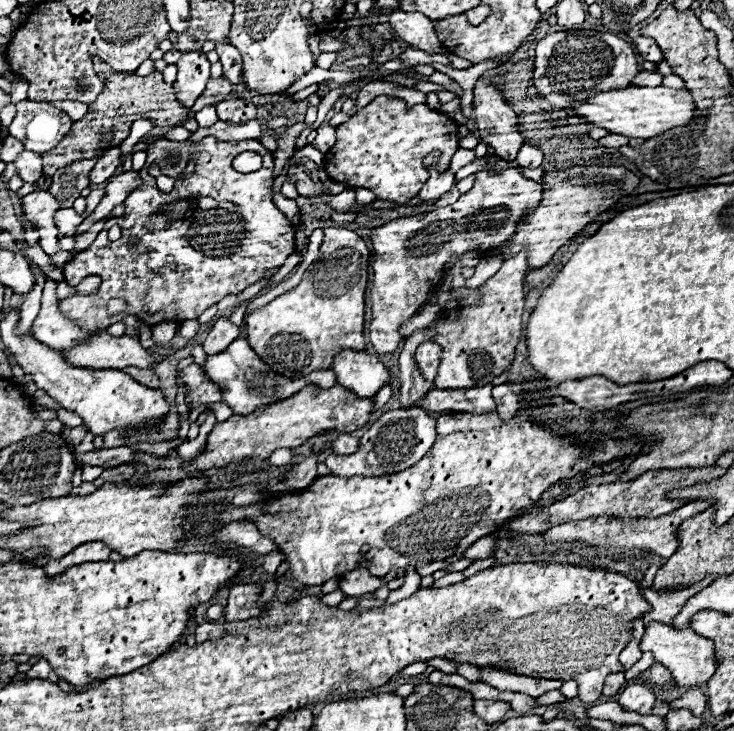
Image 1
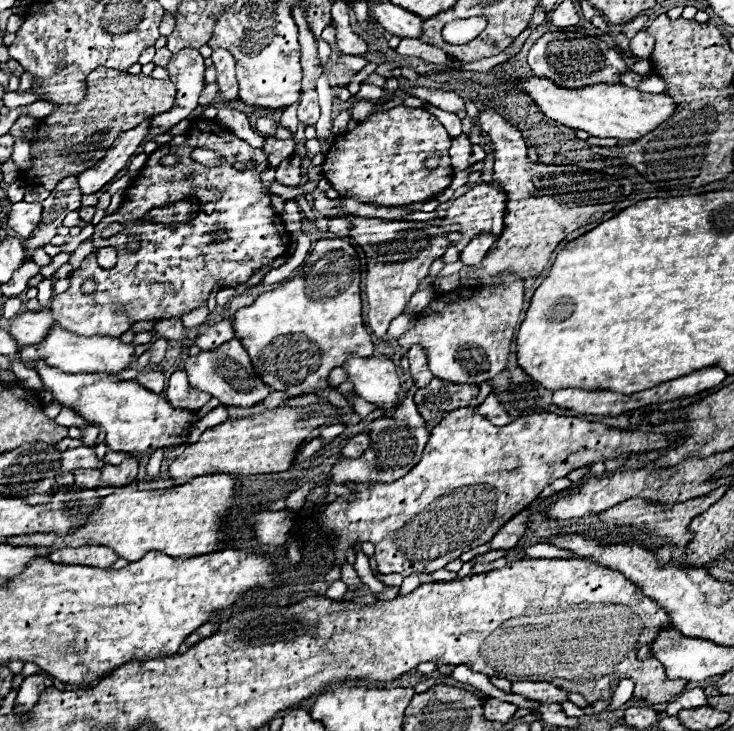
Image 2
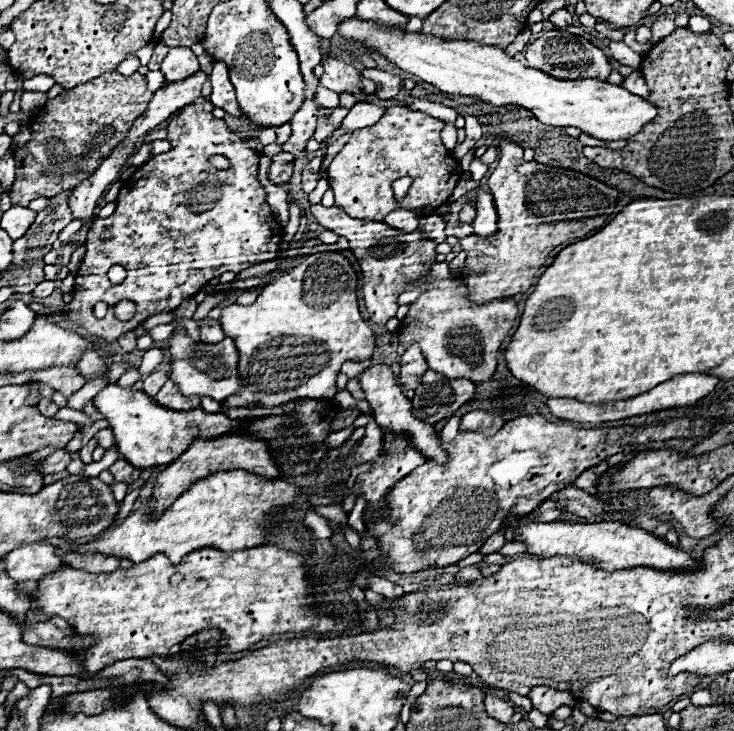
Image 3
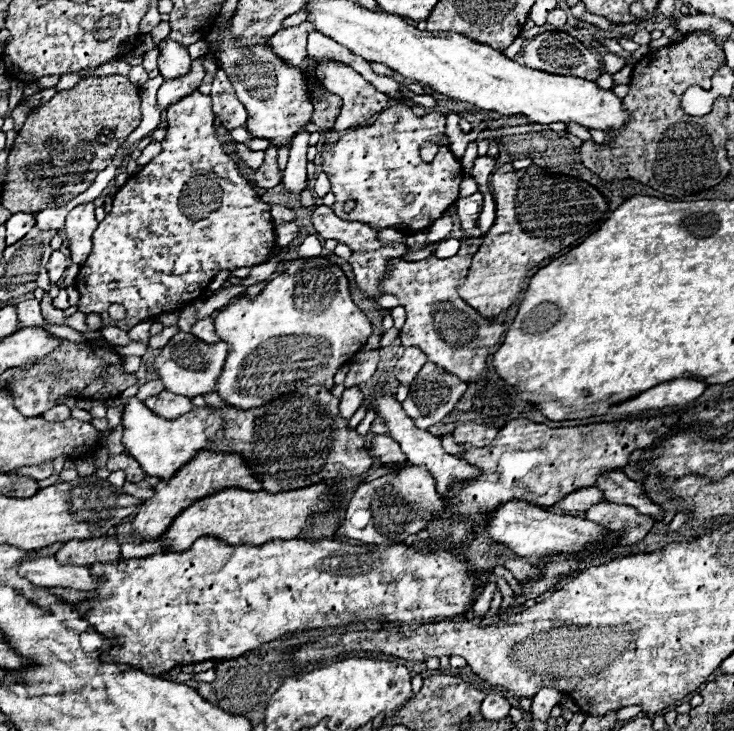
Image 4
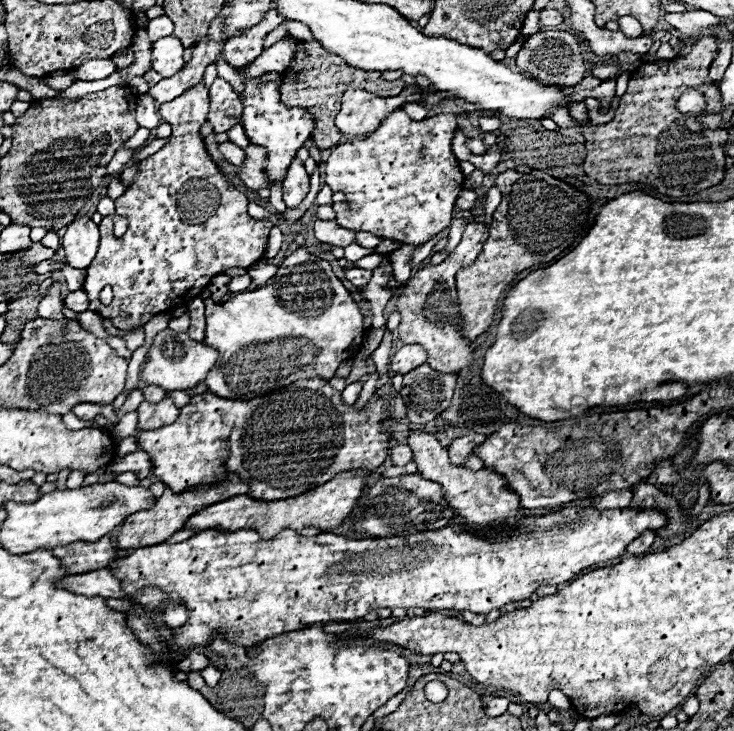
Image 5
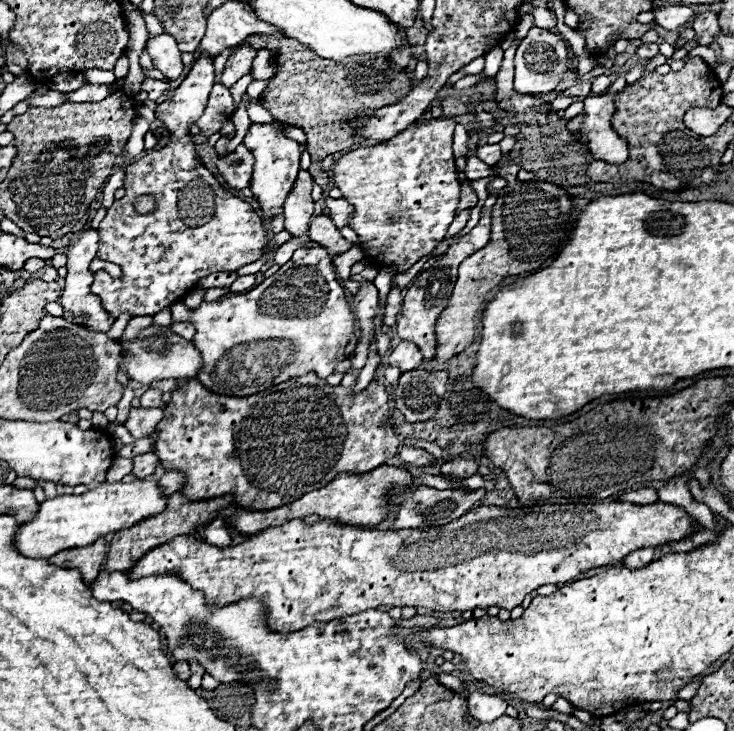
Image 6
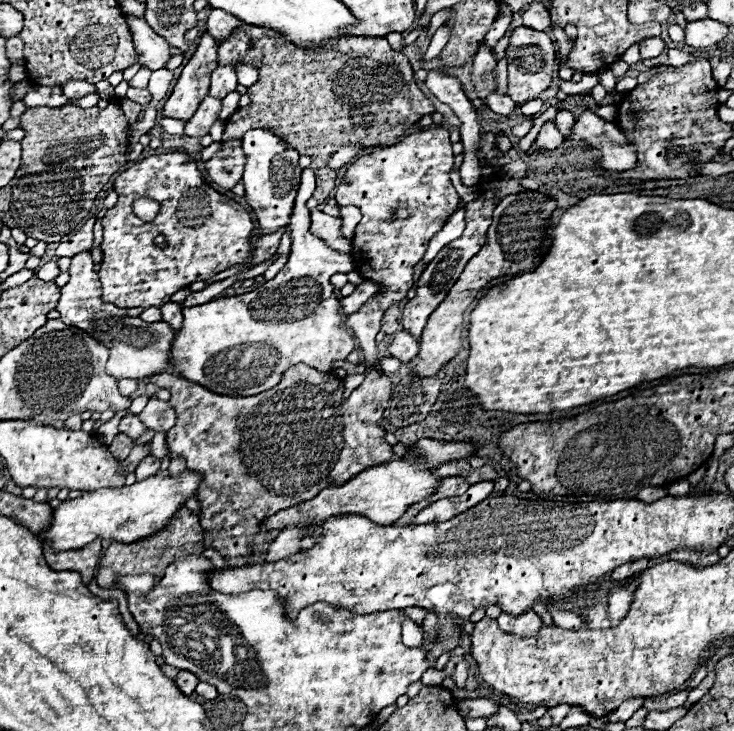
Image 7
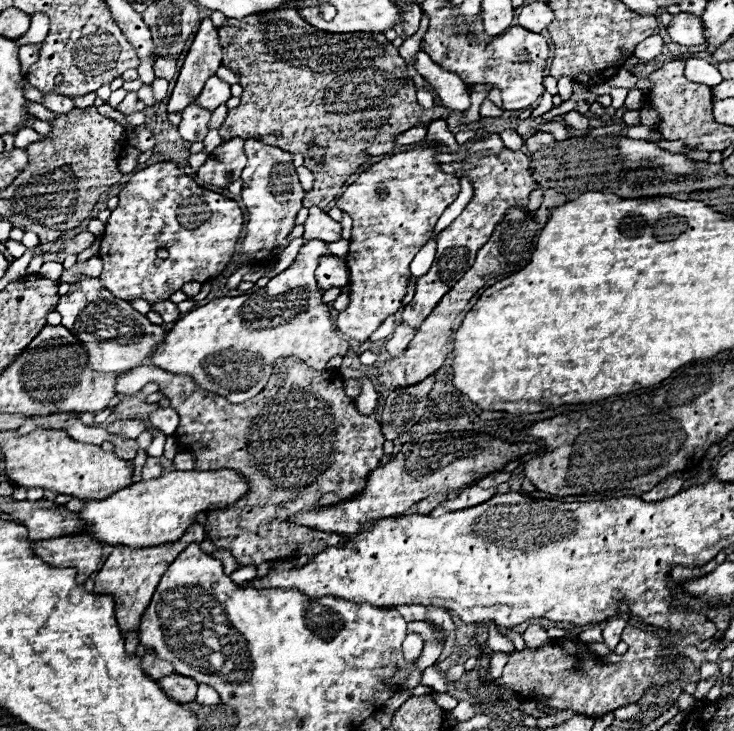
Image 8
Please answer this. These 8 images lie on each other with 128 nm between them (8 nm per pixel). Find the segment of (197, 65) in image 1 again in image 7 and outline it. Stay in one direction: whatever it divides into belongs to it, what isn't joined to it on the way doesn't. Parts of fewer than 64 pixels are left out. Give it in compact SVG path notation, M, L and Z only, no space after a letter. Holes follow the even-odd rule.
M124 14L124 18L126 18L128 30L132 34L132 42L134 42L140 66L144 66L148 70L164 68L166 62L170 60L168 42L162 36L158 36L142 18L128 16L128 14Z

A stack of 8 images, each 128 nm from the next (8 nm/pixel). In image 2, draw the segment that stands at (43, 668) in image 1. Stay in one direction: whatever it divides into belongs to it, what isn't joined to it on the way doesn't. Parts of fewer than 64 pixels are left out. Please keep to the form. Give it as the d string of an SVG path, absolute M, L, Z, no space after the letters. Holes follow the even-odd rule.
M46 674L28 676L28 678L22 682L20 690L18 690L18 698L16 698L16 708L14 708L14 712L18 714L18 706L24 708L24 710L34 708L36 702L38 702L38 698L40 698L40 694L42 694L42 690L46 690L46 688L50 688L50 686L52 686L52 680L50 680Z

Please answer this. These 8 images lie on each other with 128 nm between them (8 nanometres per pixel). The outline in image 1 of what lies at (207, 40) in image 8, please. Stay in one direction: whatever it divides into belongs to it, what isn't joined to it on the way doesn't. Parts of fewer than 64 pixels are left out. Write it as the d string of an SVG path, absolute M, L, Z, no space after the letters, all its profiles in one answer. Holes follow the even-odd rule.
M206 136L206 138L202 138L202 140L200 140L200 142L196 142L196 144L190 144L188 140L186 140L186 142L172 142L172 140L158 140L158 142L156 142L156 144L152 144L152 146L150 146L150 148L146 150L146 152L148 152L148 160L146 160L146 164L144 164L144 168L140 170L140 178L142 178L142 184L140 184L140 186L138 186L138 188L136 188L136 190L134 190L134 192L132 192L132 194L130 194L130 196L128 196L128 198L124 200L124 206L126 206L126 214L124 214L122 218L114 218L114 226L120 226L120 228L122 228L122 238L120 238L120 240L114 240L114 242L112 242L112 240L108 240L108 236L106 236L106 232L104 232L104 238L102 238L102 232L100 232L100 234L98 234L98 238L96 238L96 240L92 242L92 246L90 246L88 250L84 250L84 252L78 252L78 254L76 254L76 256L72 258L72 262L68 262L68 264L64 266L64 276L66 276L66 282L68 282L68 286L72 286L72 288L74 288L74 286L78 286L78 284L80 284L80 280L84 280L84 278L86 278L86 276L90 276L90 274L100 274L100 278L102 278L102 284L100 284L100 288L98 288L98 292L96 292L96 294L90 294L90 296L86 296L86 294L80 294L80 292L76 292L76 294L72 294L72 296L68 296L68 298L64 298L64 300L60 300L60 310L62 310L62 314L66 314L66 318L70 318L70 320L72 320L72 322L74 322L76 326L82 326L82 330L86 330L88 334L96 334L98 330L106 330L108 326L112 326L112 324L116 324L116 322L122 322L122 320L124 320L124 316L128 316L128 314L132 314L132 316L136 316L136 318L138 318L140 322L144 322L144 324L148 324L148 326L156 326L156 324L160 324L160 322L168 322L168 320L174 320L174 322L182 322L182 320L192 320L192 318L198 318L198 316L200 316L200 314L202 314L202 312L204 312L206 308L210 308L210 306L214 306L214 304L218 304L218 302L220 302L220 300L222 300L222 298L224 298L226 294L238 294L238 292L242 292L242 290L244 290L246 286L250 286L250 284L254 284L254 282L258 282L258 280L262 280L262 278L268 278L268 276L272 276L272 274L276 274L276 270L278 270L278 268L280 268L280 266L284 264L284 260L286 260L286 258L288 258L288 256L290 256L290 254L294 252L294 232L296 232L296 230L294 230L294 226L292 226L292 224L288 222L288 218L286 218L286 216L284 216L284 214L282 214L282 212L280 212L280 210L278 210L278 208L274 206L274 202L272 202L272 178L270 178L270 176L272 176L272 166L274 166L274 158L272 158L272 152L268 152L268 150L266 150L266 148L264 148L264 146L262 146L262 144L258 142L258 140L242 140L242 142L222 142L222 140L218 140L218 138L214 138L214 136ZM190 146L192 146L192 150L198 150L198 152L200 152L200 154L198 154L198 160L196 160L196 170L194 170L194 176L192 176L192 178L186 178L186 180L180 180L180 174L184 172L184 168L186 168L186 166L188 166L188 162L190 162ZM246 150L252 150L252 152L258 152L258 154L260 154L260 156L264 158L264 166L262 166L262 170L258 170L258 172L252 172L252 174L240 174L240 172L236 172L236 170L232 168L232 160L234 160L234 158L236 158L238 154L242 154L242 152L246 152ZM166 152L178 152L178 154L182 156L182 158L180 158L180 162L178 162L176 166L168 166L168 164L164 162L164 158L166 158L164 154L166 154ZM152 164L158 164L158 166L160 166L160 170L162 170L162 174L166 174L166 176L170 176L170 178L174 178L174 180L176 180L176 184L174 184L174 190L172 190L172 192L168 192L168 194L164 194L164 192L160 192L160 190L158 190L158 186L156 186L156 178L148 174L148 168L150 168ZM200 196L204 196L204 198L200 198ZM188 198L200 198L200 200L198 200L198 208L196 208L196 210L192 210L192 212L188 212L188 216L186 216L186 218L182 218L182 220L170 220L170 222L168 222L164 214L158 214L158 210L160 210L160 208L162 208L164 204L168 204L168 202L172 202L172 200L188 200ZM228 202L230 202L232 206L228 206ZM196 228L198 228L198 230L196 230ZM130 238L138 238L138 244L128 244L128 240L130 240ZM102 246L104 246L104 254L102 254ZM110 298L122 298L122 300L126 300L126 304L128 304L128 306L126 306L126 310L124 310L122 314L116 314L116 316L108 316L108 314L106 314L106 304L108 304L108 300L110 300Z

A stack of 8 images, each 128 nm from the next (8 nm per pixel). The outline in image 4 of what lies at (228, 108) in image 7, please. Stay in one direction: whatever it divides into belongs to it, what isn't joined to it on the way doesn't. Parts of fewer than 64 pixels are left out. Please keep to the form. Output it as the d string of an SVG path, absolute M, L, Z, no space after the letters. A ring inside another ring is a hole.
M302 22L300 26L294 26L288 30L278 30L270 38L270 48L288 66L300 66L302 60L308 56L306 54L306 36L312 30L316 30L316 28L310 22Z

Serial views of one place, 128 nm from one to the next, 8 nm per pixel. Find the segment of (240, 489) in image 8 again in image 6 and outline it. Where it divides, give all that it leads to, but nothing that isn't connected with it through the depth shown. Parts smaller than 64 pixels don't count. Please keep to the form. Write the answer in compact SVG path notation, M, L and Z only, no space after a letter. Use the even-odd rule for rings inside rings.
M134 480L130 484L102 484L80 496L70 494L44 500L36 518L20 526L20 532L16 534L16 546L20 554L26 554L30 558L50 558L58 554L58 550L88 546L106 534L126 530L128 526L138 524L138 520L142 518L160 514L164 508L166 494L160 490L158 482Z

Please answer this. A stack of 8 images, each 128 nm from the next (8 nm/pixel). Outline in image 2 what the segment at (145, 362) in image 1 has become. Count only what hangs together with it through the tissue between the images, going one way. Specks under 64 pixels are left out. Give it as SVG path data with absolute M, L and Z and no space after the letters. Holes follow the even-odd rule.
M54 322L54 326L50 328L50 332L42 342L32 346L22 346L18 354L24 362L30 362L32 366L36 366L38 362L46 362L48 366L58 368L62 372L120 372L132 364L134 346L108 336L72 334L70 330L64 330L60 324Z

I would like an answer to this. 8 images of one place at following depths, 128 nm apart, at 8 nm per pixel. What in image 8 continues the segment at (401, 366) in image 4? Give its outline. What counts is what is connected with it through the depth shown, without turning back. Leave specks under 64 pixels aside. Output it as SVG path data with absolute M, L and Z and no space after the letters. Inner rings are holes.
M400 322L398 328L394 330L394 334L390 336L390 340L386 342L386 350L388 350L388 354L394 356L394 358L400 356L400 354L404 354L404 350L406 350L408 344L410 344L410 340L414 338L414 334L416 334L416 328L406 326L404 322Z

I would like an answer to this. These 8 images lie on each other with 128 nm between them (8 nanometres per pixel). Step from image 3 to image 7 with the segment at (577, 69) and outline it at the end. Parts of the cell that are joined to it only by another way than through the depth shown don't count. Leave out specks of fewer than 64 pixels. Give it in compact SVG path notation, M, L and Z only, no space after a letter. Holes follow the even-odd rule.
M518 26L510 36L510 46L506 48L506 60L508 60L508 96L520 106L528 100L534 100L550 88L552 78L558 74L556 66L556 46L554 42L538 30Z

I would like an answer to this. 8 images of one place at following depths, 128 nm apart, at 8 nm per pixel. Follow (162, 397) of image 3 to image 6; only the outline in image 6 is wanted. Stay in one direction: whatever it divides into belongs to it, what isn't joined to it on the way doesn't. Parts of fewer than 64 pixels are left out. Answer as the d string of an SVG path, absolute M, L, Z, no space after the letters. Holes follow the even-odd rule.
M132 408L124 426L134 438L144 438L144 436L150 436L156 430L156 424L162 418L164 418L164 408L156 408L156 410Z

